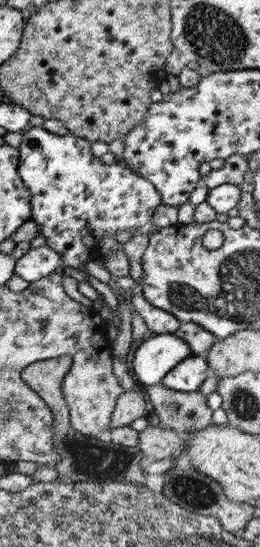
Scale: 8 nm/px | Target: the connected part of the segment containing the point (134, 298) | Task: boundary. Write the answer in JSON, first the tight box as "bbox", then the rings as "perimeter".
{"bbox":[128,283,180,335],"perimeter":[[[136,283],[131,290],[132,293],[128,297],[128,304],[131,306],[131,310],[141,317],[145,326],[153,334],[167,333],[173,335],[175,330],[179,328],[180,320],[160,308],[151,306],[142,297],[141,289]]]}

